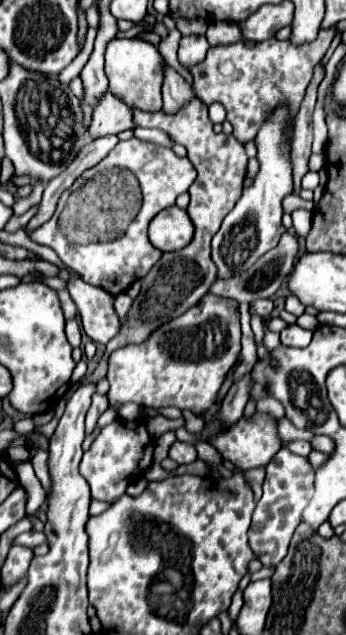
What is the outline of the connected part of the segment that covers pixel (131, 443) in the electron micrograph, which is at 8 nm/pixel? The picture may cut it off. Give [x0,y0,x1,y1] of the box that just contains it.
[80,418,154,502]

